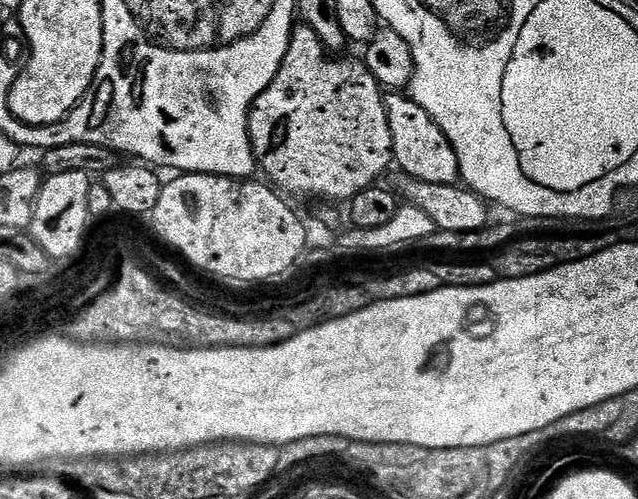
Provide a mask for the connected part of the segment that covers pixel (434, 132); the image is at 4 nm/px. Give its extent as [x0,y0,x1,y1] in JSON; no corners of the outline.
[385,92,460,185]

